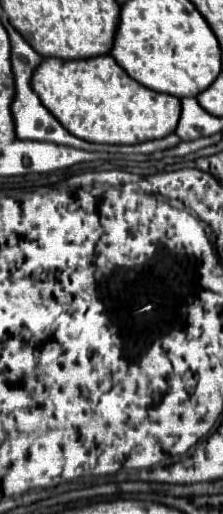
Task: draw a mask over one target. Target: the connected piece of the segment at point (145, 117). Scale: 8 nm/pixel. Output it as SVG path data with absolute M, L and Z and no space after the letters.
M113 56L87 60L43 60L33 74L33 90L53 116L77 138L99 144L123 144L121 140L157 140L175 132L181 116L181 100L153 92L129 78Z

